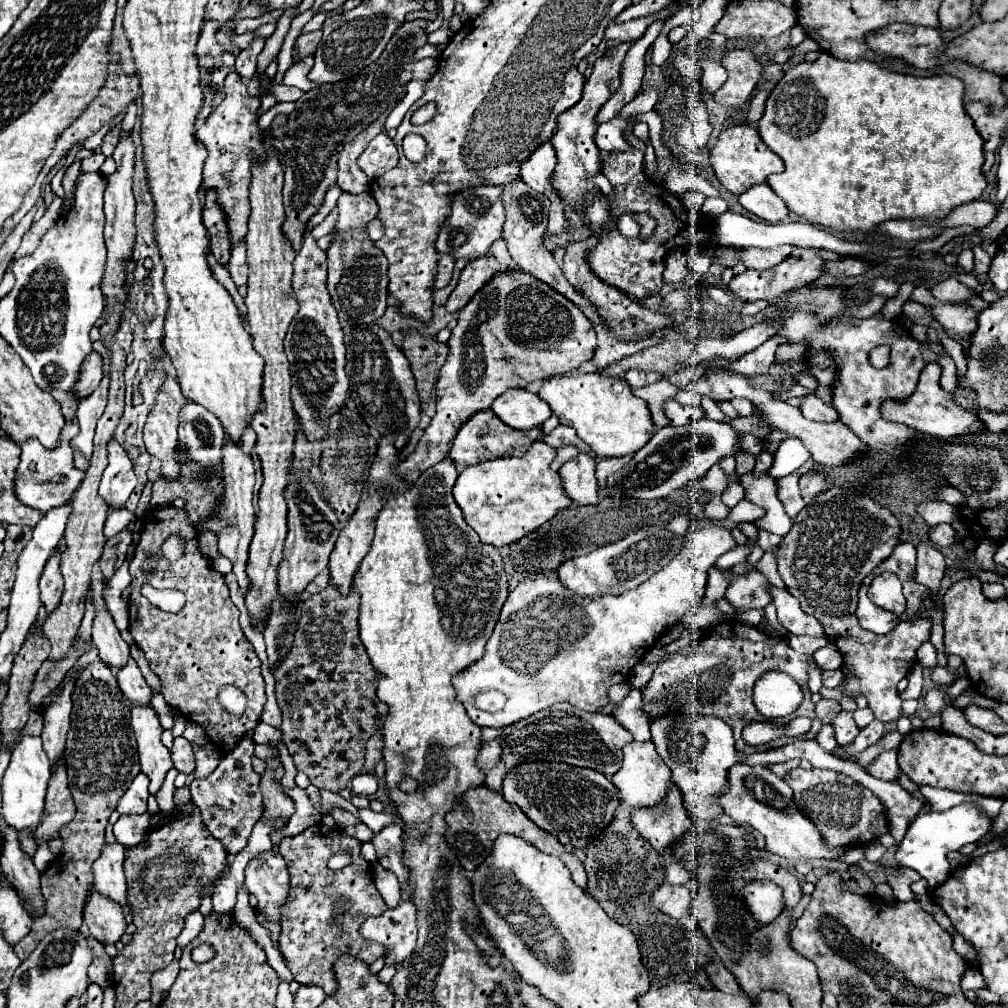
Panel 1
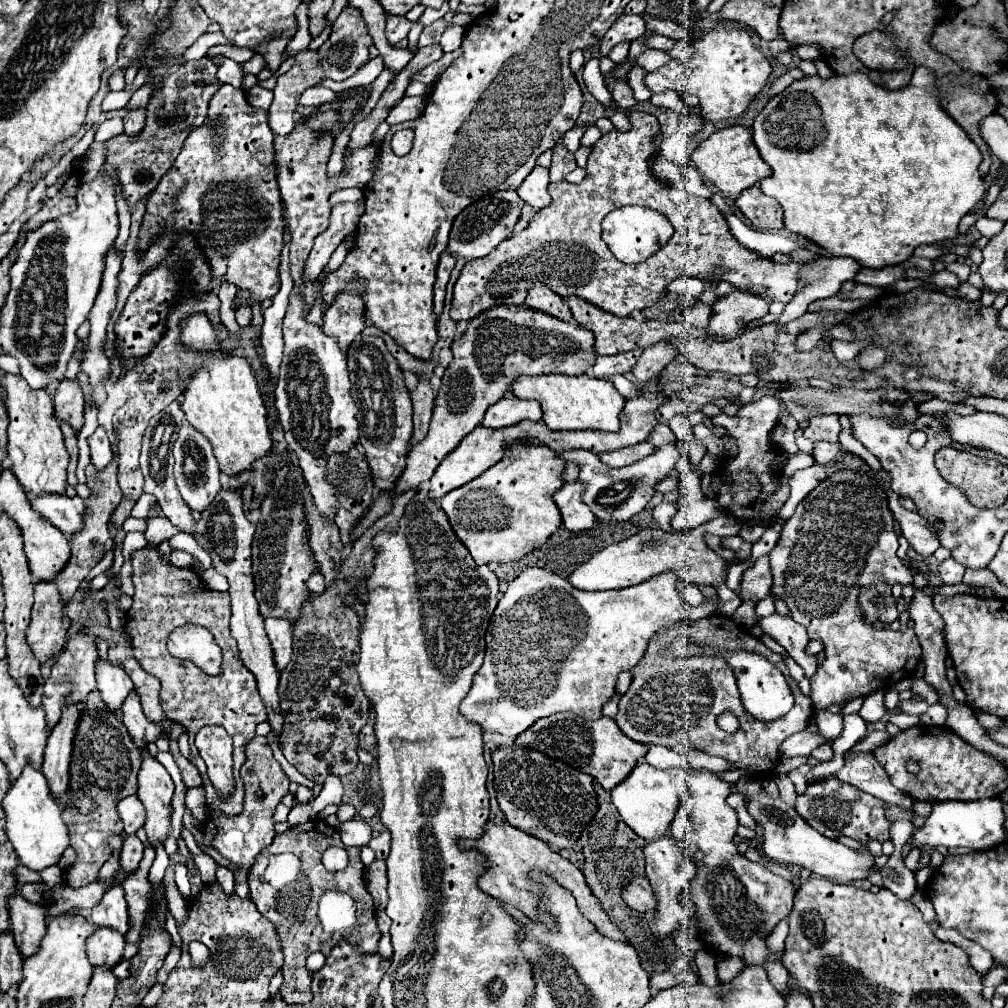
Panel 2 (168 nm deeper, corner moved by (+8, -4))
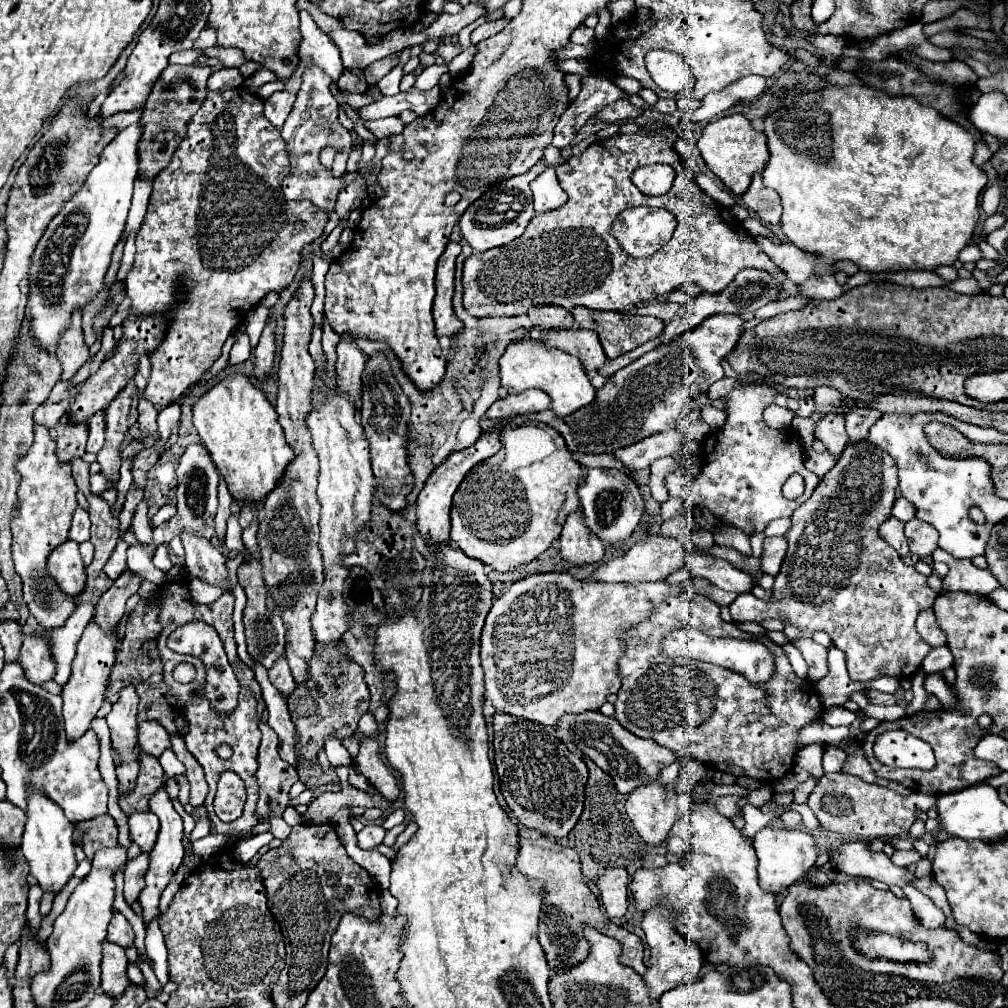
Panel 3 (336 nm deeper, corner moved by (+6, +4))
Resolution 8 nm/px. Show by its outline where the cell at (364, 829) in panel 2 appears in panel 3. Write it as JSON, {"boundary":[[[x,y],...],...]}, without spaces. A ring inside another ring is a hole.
{"boundary":[[[369,822],[361,832],[357,832],[357,842],[359,842],[359,846],[361,846],[363,850],[371,850],[371,848],[375,848],[377,844],[381,844],[383,836],[385,836],[385,828]]]}

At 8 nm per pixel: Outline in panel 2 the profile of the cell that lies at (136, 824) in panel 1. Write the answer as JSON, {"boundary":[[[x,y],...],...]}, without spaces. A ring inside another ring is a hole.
{"boundary":[[[127,836],[125,842],[123,842],[123,848],[121,848],[121,868],[127,872],[127,874],[133,874],[143,858],[143,842],[137,838],[137,836]]]}

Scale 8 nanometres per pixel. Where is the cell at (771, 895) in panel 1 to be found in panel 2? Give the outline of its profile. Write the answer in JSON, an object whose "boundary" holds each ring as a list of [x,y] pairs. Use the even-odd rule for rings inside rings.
{"boundary":[[[689,766],[685,768],[685,772],[689,786],[681,798],[669,834],[677,843],[685,842],[687,846],[695,844],[705,854],[705,858],[701,860],[705,868],[699,868],[695,872],[689,888],[685,890],[697,908],[699,938],[715,956],[737,956],[745,960],[747,966],[763,966],[775,990],[787,994],[793,988],[793,984],[789,982],[789,972],[781,964],[773,964],[781,962],[783,952],[775,954],[767,950],[765,938],[791,912],[795,886],[793,882],[775,876],[765,866],[747,860],[739,852],[735,844],[735,830],[739,824],[737,812],[727,804],[727,796],[731,794],[729,784],[723,782],[715,772],[693,770]]]}

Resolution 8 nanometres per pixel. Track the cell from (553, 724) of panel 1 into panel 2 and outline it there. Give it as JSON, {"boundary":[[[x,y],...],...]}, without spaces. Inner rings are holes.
{"boundary":[[[573,712],[553,714],[537,720],[517,738],[517,744],[525,744],[527,748],[535,748],[573,768],[589,772],[605,790],[621,784],[631,774],[631,768],[635,768],[635,764],[647,754],[647,746],[627,738],[611,718],[601,716],[599,720],[585,720]]]}

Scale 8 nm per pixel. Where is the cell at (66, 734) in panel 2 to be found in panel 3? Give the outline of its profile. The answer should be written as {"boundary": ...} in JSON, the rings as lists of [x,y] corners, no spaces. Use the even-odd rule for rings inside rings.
{"boundary":[[[89,622],[79,644],[77,644],[77,656],[71,666],[71,676],[61,692],[61,696],[63,696],[63,722],[65,722],[65,732],[67,732],[69,740],[81,738],[89,730],[91,720],[95,718],[97,710],[101,708],[105,682],[107,682],[107,676],[109,676],[113,662],[115,662],[115,656],[113,656],[115,636],[117,636],[117,630],[111,634],[105,634],[105,632],[101,632],[101,628],[97,628],[97,624]]]}

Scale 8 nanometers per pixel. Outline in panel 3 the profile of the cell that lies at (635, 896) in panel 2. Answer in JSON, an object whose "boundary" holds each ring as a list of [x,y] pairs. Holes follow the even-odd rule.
{"boundary":[[[609,868],[605,874],[599,876],[597,886],[601,888],[601,900],[605,912],[611,920],[623,918],[627,912],[627,888],[629,888],[629,874],[625,868]]]}

